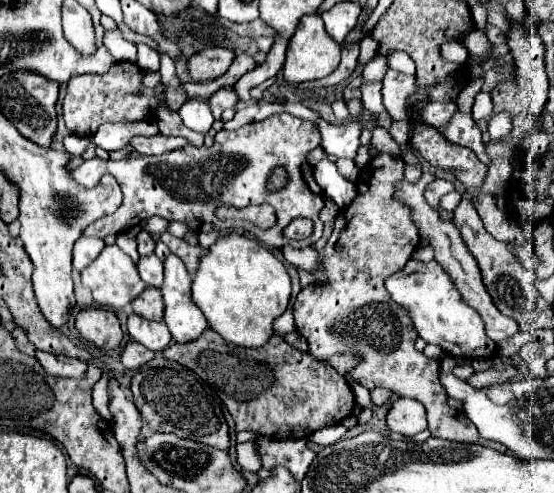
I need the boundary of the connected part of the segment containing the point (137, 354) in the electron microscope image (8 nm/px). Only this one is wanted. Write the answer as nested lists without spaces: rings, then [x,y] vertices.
[[[129,341],[121,353],[121,363],[131,369],[131,371],[137,371],[141,365],[145,365],[147,361],[151,361],[155,357],[153,351],[149,351],[147,347],[143,347],[141,343],[137,341]]]

